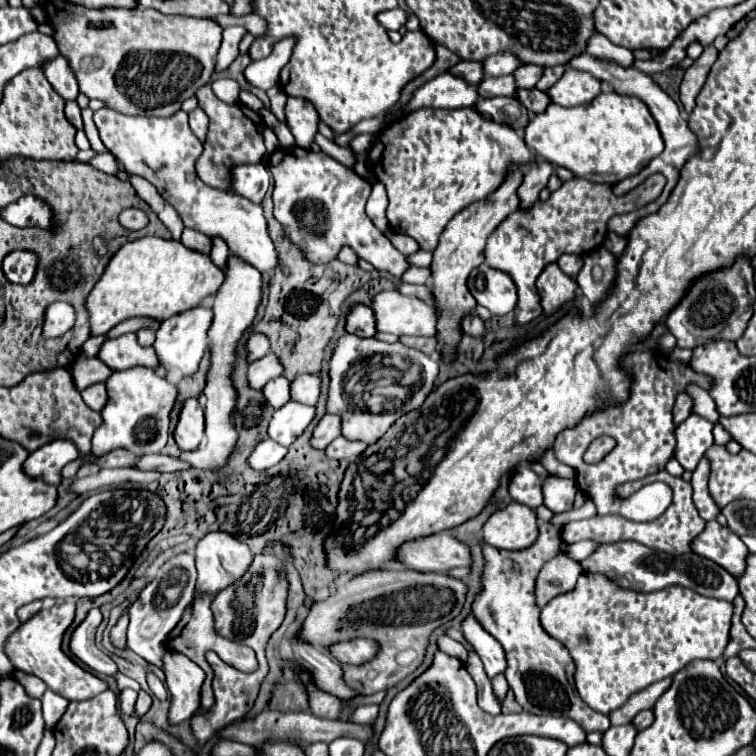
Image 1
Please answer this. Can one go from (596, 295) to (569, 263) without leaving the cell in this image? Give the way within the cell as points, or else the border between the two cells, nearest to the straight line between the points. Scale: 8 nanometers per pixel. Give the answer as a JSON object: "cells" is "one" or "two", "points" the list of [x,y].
{"cells":"two","points":[[575,279],[577,278],[577,275],[579,274],[579,271],[582,269],[583,266],[583,258],[581,257],[581,255]]}

